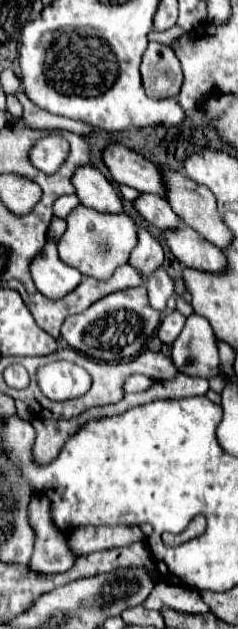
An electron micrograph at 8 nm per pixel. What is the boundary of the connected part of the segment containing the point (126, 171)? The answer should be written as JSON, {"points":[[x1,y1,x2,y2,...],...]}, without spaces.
{"points":[[121,143,107,145,107,149,103,151,103,163,107,165,109,173,117,183,129,185,145,193,157,193,157,195,165,193,157,165]]}

